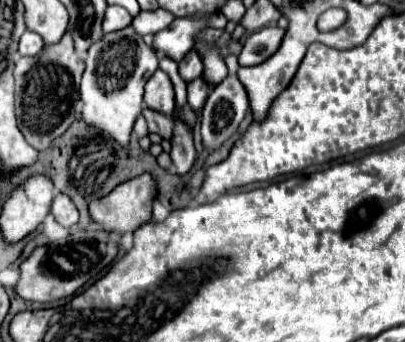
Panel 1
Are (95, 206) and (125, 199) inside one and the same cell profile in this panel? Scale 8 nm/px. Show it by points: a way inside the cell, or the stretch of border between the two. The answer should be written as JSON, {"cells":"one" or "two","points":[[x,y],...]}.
{"cells":"one","points":[[110,205]]}

